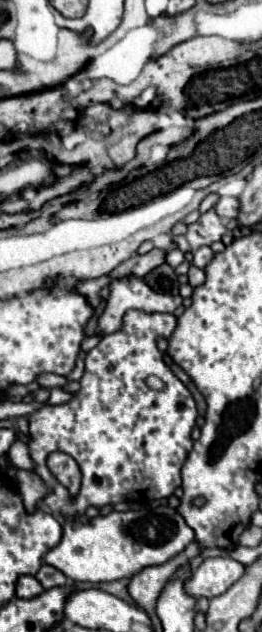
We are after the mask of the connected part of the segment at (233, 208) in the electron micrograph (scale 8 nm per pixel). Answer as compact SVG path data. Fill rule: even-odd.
M219 198L219 202L215 204L215 212L221 218L237 218L239 210L241 210L239 198Z

